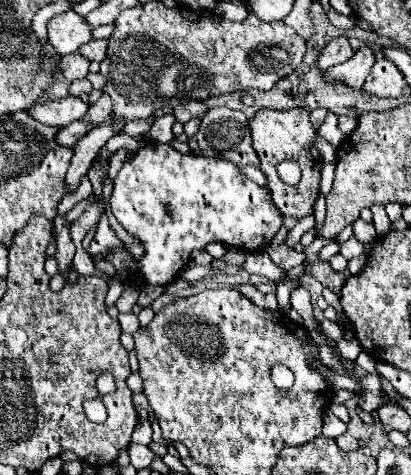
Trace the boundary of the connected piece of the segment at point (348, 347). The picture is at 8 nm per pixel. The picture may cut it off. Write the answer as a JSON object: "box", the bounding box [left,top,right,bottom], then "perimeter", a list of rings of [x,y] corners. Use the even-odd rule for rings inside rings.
{"box":[335,339,361,361],"perimeter":[[[353,339],[353,341],[337,341],[335,343],[335,349],[337,353],[345,359],[345,361],[355,361],[355,357],[359,355],[361,351],[361,345]]]}

